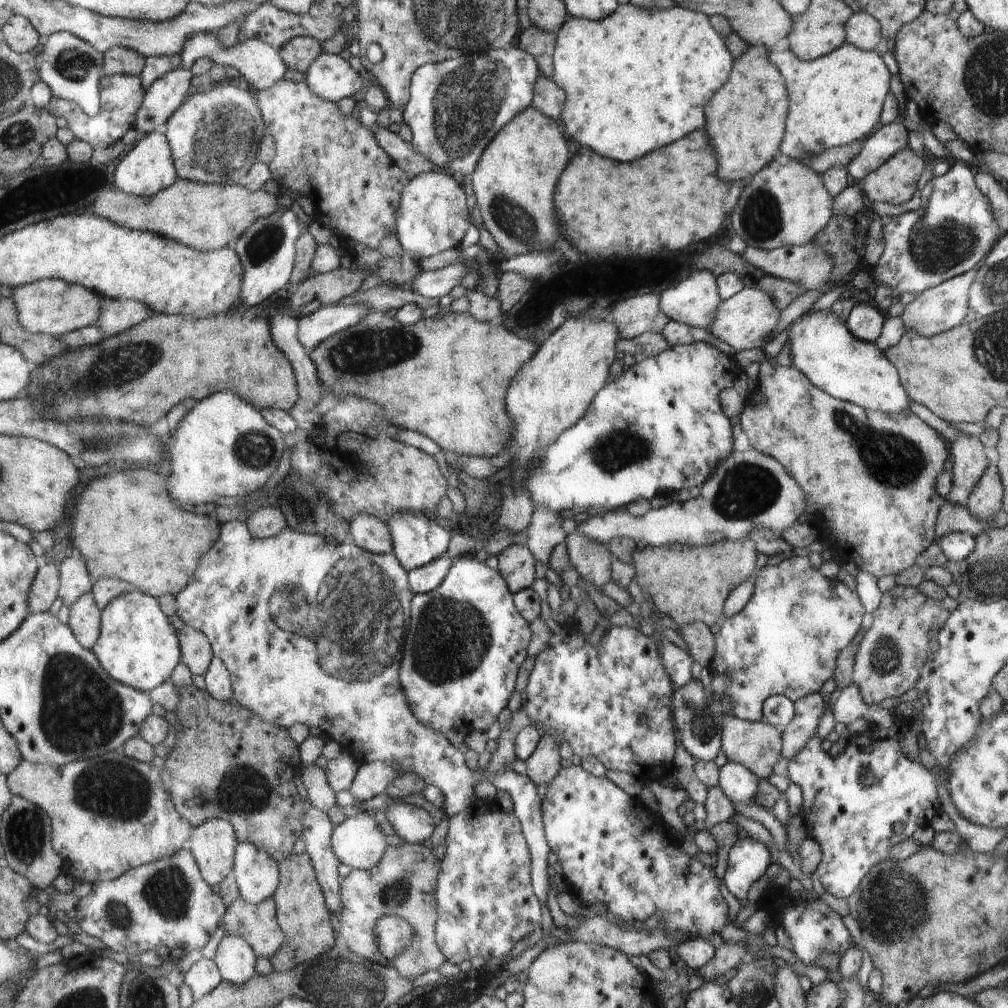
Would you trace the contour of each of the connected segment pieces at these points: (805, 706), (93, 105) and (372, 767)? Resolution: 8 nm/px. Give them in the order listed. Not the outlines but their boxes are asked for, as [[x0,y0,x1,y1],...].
[[781,692,829,761],[39,31,106,116],[350,762,399,802]]

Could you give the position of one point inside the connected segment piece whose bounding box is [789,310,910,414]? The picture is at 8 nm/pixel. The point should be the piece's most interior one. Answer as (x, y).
(857, 371)

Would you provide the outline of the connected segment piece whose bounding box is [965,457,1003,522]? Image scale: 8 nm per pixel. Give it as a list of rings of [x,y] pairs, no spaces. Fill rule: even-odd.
[[[993,457],[986,468],[985,475],[974,488],[972,495],[965,505],[978,520],[992,522],[994,516],[1002,510],[1002,484],[1001,474],[996,472],[996,462]]]

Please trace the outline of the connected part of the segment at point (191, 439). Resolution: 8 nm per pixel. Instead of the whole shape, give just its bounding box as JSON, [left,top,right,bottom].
[168,392,284,508]

